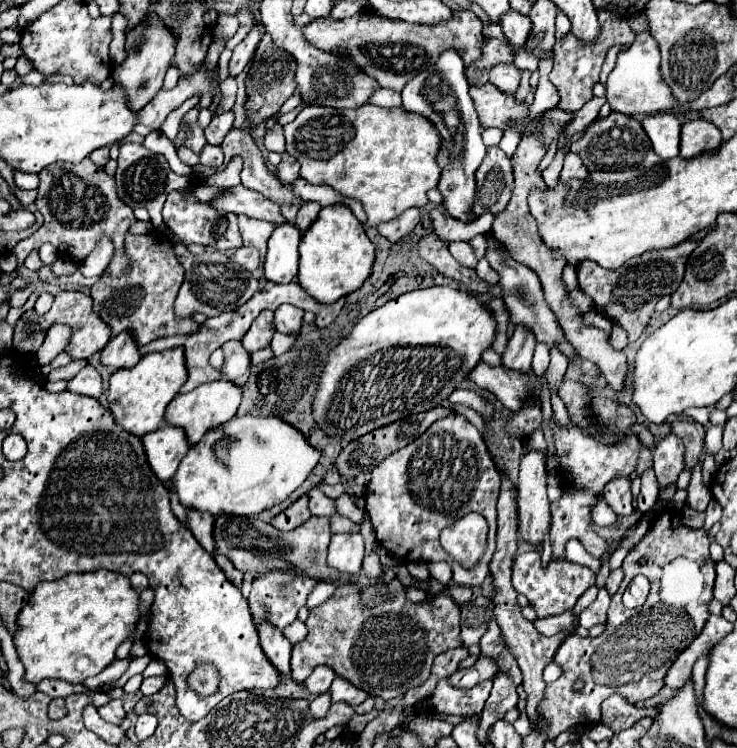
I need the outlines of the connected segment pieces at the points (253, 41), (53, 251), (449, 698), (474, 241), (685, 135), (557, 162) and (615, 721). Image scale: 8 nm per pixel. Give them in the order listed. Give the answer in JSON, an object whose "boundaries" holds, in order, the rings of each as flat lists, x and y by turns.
{"boundaries":[[[255,24,253,30,249,32,249,36,247,36,239,46,235,46,233,56,231,56,231,60,229,60,229,76,241,74,241,70,247,66,247,62,249,62,251,56,255,54,255,48,257,48,257,44,259,44,259,40,261,40,261,36,259,36,259,26,261,26,261,24]],[[45,244,39,248,39,258,43,262,43,266,51,266,57,260,57,248,53,248,51,244]],[[441,678,435,692,427,698,427,702,431,710,443,716,461,714,461,712,481,714,483,704,491,692,491,684,493,684,491,680,485,680,485,682,479,682,471,690,459,690,449,684,449,678]],[[478,234,469,241,469,244,474,248,477,260,481,260,487,249,487,234]],[[701,118,683,124,681,128,681,158,695,158,705,152,715,152,721,146,721,132]],[[564,146,556,153,551,164,543,171,542,178,544,182,551,188,557,183,560,172,564,163]],[[615,694,603,702,601,722,609,726,613,732,621,732,623,728,629,728,633,722,637,722,643,716,653,716,653,708,637,708]]]}

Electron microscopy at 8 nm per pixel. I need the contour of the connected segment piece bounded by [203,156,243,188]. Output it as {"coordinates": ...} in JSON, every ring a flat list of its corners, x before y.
{"coordinates":[[235,156,231,158,231,162,219,170,217,174,209,176,203,180,205,186,219,186,219,188,233,188,233,186,239,186,241,180,239,180,239,172,241,172,241,164,243,164,243,158]]}

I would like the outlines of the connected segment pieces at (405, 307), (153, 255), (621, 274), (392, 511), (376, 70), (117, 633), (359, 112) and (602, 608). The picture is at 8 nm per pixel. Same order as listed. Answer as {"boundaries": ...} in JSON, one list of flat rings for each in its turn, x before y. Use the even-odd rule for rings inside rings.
{"boundaries":[[[449,286,413,290,389,300,385,306,363,316,349,336,345,336,327,356,313,396,313,420,327,436,337,436,341,446,357,440,403,416,439,406,479,364,481,352,491,348,495,320,479,298]],[[127,234,123,248,131,260,131,270,119,278,103,274,91,286,93,310,111,328,113,336,129,332,135,338,137,346,143,346,157,338,195,332,199,328,198,323,189,318,175,318,173,302,177,298,185,272,173,252,173,244,169,240,157,240,155,234]],[[689,240,681,246,675,246,673,250,657,250,657,254,631,258,629,262,625,262,625,266,621,266,621,270,601,270,595,262,581,262,581,266,577,266,579,288,593,298,597,312,621,324,621,328,629,336,629,342,635,342,649,324,659,298,665,294,673,294,681,284,687,258,699,242,701,240]],[[453,414,433,422,415,442,391,454,371,470,371,480,365,486,365,508,371,516,377,542,391,554,405,562,451,562,453,582,473,588,489,574,489,558,495,550,495,504,499,486,501,476,493,458,489,458,483,436,465,416],[469,512,483,514,489,524,487,550,473,568,451,560,439,544,439,532]],[[455,12,453,18,449,22,439,22,437,26,409,26,407,22,393,22,389,18,379,18,377,14,357,14,351,18,343,18,343,20,331,20,331,18,321,18,321,22,313,20,303,28,303,36,307,42,311,42,315,48,321,50,329,50,329,52,343,52,353,66,357,66,361,72,365,72,367,76,375,78,379,82,381,88,391,88,401,92,405,88,405,84,417,76,417,66,419,64,435,64,441,56,443,50,453,48,455,52,459,52,459,56,465,62,465,68,473,62,477,62,481,58,481,46,485,42,483,38,483,24,481,20,469,12]],[[111,570,67,574,61,580,37,584,17,616,19,628,17,634,13,634,17,656,25,666,25,680,37,684,45,678,57,678,69,684,81,684,85,678,103,672,105,666,113,662,117,646,135,630,135,624,139,620,137,604,139,594,131,588,129,578]],[[365,104,353,110,335,110,323,106,307,106,297,118,285,128,287,152,301,164,299,176,309,184,325,184,343,196,355,198,363,204,367,222,377,226,379,222,393,220,401,216,401,212,417,206,425,206,427,190,437,186,441,168,435,162,435,154,441,144,441,136,433,130,433,124,419,114,409,114,403,108,379,108,373,104]],[[599,588,599,594,597,594,595,602,589,604,589,606,581,612,579,624,581,624,583,628,591,628,591,626,595,626,595,624,599,624,599,622,605,622,605,620,607,620,609,602,611,602,611,598,609,598,607,590,605,590,605,588]]]}

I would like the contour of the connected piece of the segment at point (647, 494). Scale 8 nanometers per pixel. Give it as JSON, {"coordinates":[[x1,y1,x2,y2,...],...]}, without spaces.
{"coordinates":[[645,470,641,476,641,494,637,498,637,510,641,514,649,512,653,508,653,502,657,500,657,478,653,478,653,470]]}

